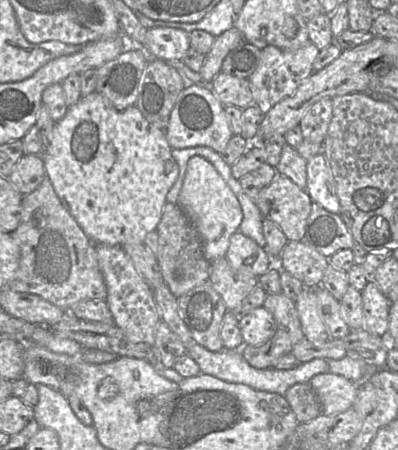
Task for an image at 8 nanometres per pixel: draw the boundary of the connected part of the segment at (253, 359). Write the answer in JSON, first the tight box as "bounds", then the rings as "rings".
{"bounds":[239,294,305,369],"rings":[[[267,294],[263,307],[274,316],[276,330],[265,344],[244,345],[239,350],[244,359],[258,369],[274,368],[281,357],[305,339],[295,302],[284,294]]]}

